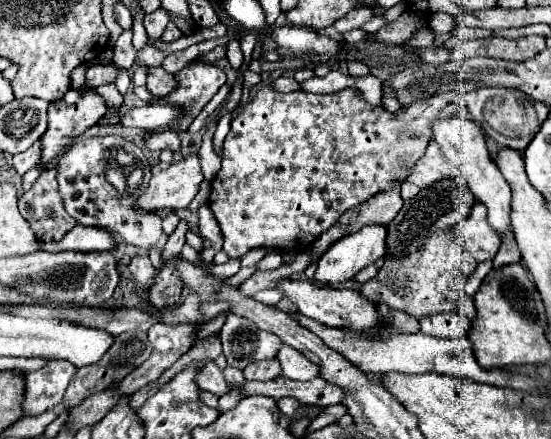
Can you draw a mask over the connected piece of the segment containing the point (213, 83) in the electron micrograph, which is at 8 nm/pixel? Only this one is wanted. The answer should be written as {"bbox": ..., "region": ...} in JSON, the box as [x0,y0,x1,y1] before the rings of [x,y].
{"bbox":[164,61,226,131],"region":[[[192,61],[176,75],[176,83],[178,83],[176,89],[164,99],[166,103],[172,103],[172,105],[186,105],[186,101],[200,103],[198,109],[194,109],[194,113],[188,113],[186,117],[182,117],[182,121],[178,125],[172,125],[174,129],[182,131],[182,129],[190,127],[192,119],[200,113],[200,109],[226,83],[226,73],[218,65]]]}

